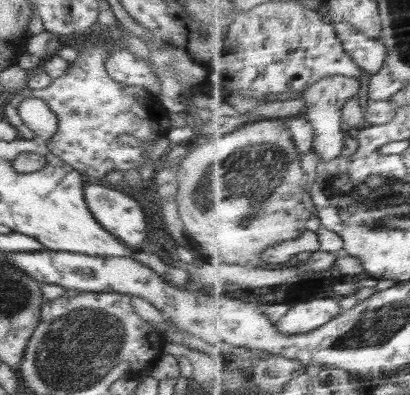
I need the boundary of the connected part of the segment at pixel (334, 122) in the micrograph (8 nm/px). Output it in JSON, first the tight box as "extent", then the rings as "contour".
{"extent":[301,74,360,161],"contour":[[[344,74],[327,76],[303,92],[301,98],[306,99],[308,105],[310,105],[305,116],[309,122],[316,127],[314,152],[320,156],[322,161],[336,159],[340,157],[340,154],[344,154],[346,140],[344,139],[343,130],[347,127],[345,126],[342,107],[344,107],[350,99],[356,97],[358,92],[360,92],[360,79]]]}

